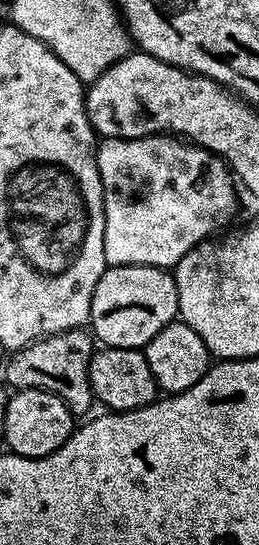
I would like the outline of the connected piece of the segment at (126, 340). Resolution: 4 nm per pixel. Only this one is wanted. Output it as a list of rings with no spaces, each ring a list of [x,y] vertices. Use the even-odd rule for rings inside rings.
[[[112,265],[103,272],[93,291],[89,325],[104,346],[142,349],[161,327],[176,320],[178,311],[177,287],[168,270],[148,265]]]

